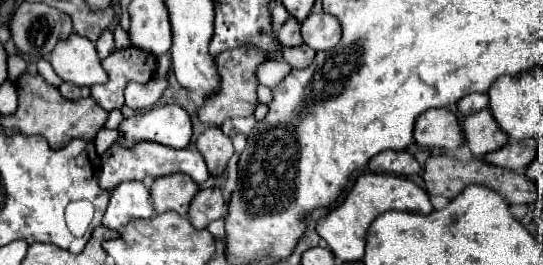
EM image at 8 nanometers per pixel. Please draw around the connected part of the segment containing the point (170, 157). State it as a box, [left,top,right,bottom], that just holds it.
[101,143,209,189]

